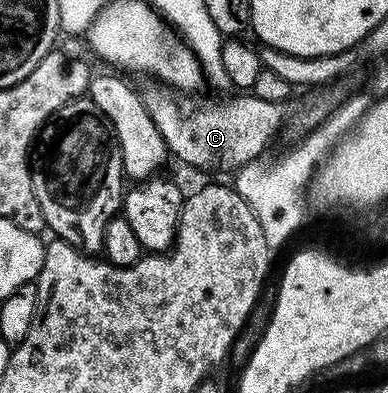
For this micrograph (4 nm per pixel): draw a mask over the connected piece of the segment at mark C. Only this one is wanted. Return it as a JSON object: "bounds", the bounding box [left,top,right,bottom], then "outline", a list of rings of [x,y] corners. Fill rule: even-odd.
{"bounds":[140,82,288,173],"outline":[[[150,82],[146,89],[141,89],[140,95],[144,102],[144,110],[148,118],[160,130],[160,134],[166,143],[167,153],[194,168],[203,168],[206,172],[224,171],[233,173],[243,164],[257,161],[262,156],[261,152],[274,140],[274,135],[281,130],[282,124],[287,123],[288,108],[280,102],[264,102],[264,98],[253,94],[234,94],[231,100],[218,100],[215,104],[189,104],[189,99],[179,98],[169,87],[158,82]]]}

